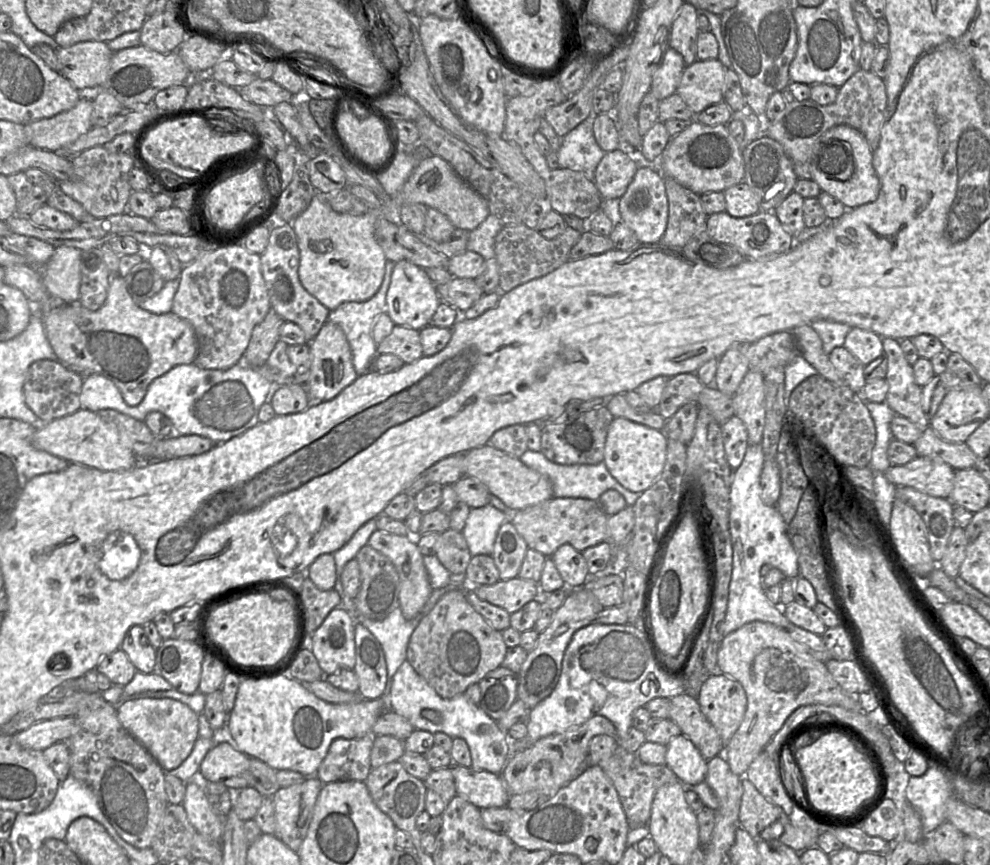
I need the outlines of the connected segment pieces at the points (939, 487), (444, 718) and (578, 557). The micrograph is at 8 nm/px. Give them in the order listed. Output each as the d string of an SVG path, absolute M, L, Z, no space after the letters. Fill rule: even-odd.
M917 456L904 465L891 465L884 475L896 486L912 487L933 497L949 499L955 469L940 459Z
M404 661L393 677L390 691L390 708L406 718L415 729L443 732L450 737L462 738L469 746L475 771L489 771L501 774L512 755L511 739L497 721L488 716L479 705L471 702L464 693L452 699L444 699L419 675L409 661Z
M563 544L551 556L566 588L577 589L584 585L590 573L581 552L569 544Z

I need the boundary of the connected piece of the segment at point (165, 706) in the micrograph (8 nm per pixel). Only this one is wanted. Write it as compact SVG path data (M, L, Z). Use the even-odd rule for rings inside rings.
M138 698L115 705L123 727L155 758L165 772L177 768L191 753L199 737L198 714L172 698Z

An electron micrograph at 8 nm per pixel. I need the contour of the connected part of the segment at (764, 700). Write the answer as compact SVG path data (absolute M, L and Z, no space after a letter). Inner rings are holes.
M752 621L725 636L718 649L717 665L721 673L742 685L747 696L743 720L723 752L731 771L740 777L745 776L753 760L799 707L825 704L863 711L857 696L841 688L824 662L810 654L785 629L769 622Z

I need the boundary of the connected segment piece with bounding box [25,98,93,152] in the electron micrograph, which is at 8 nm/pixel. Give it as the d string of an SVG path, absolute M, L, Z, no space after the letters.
M80 98L68 111L51 118L44 118L25 125L29 145L36 148L60 152L66 145L77 140L91 128L93 102Z

